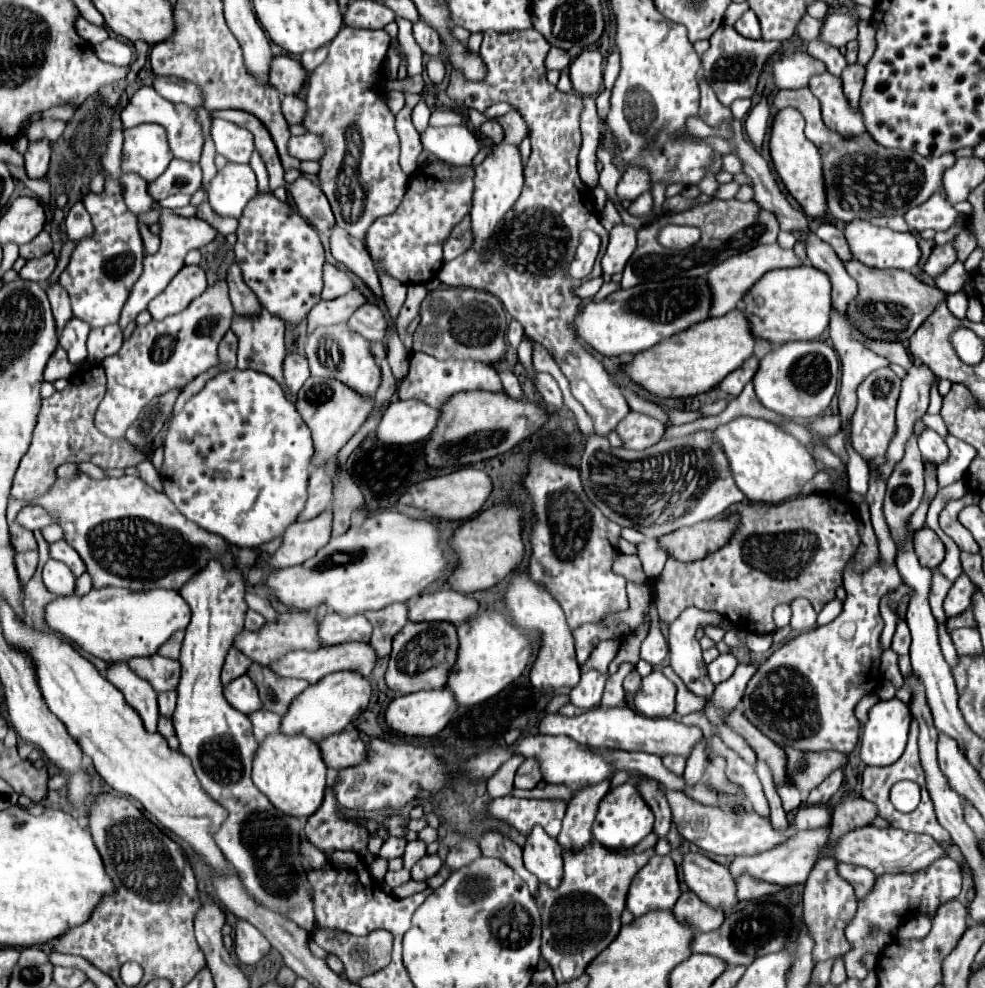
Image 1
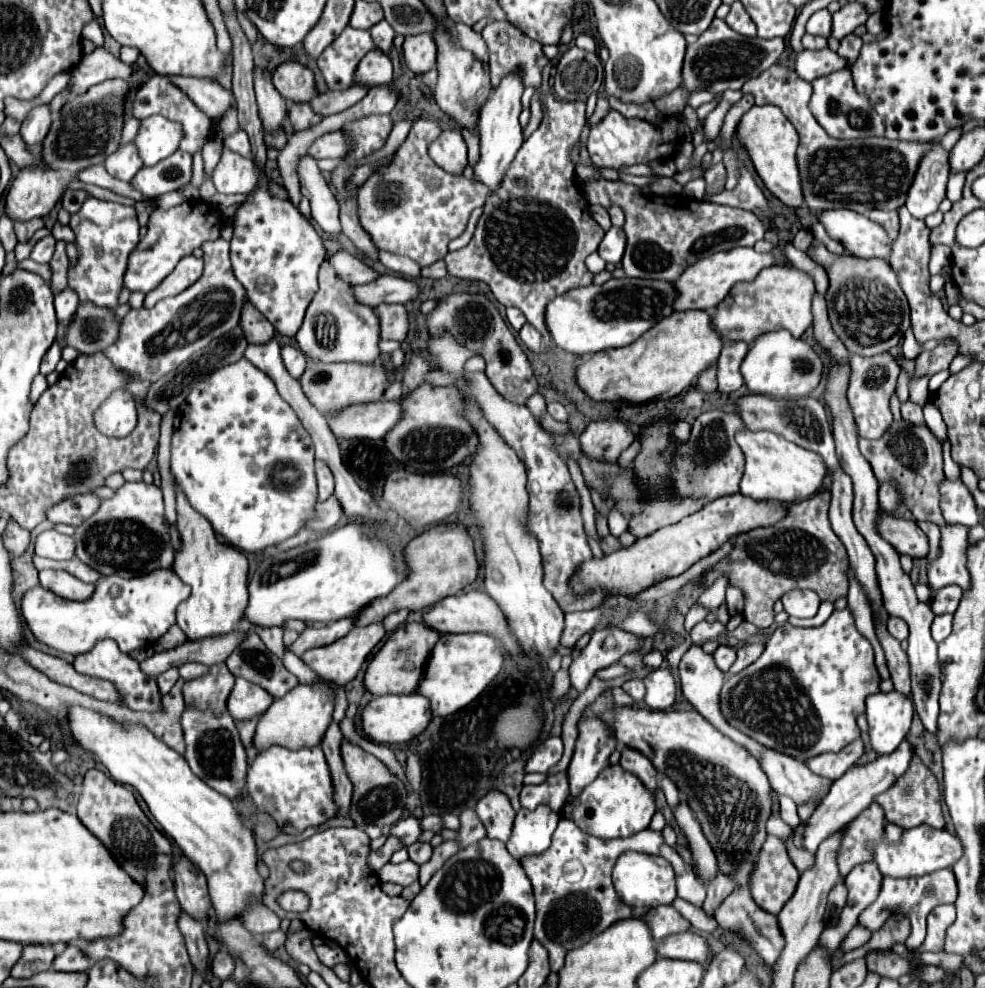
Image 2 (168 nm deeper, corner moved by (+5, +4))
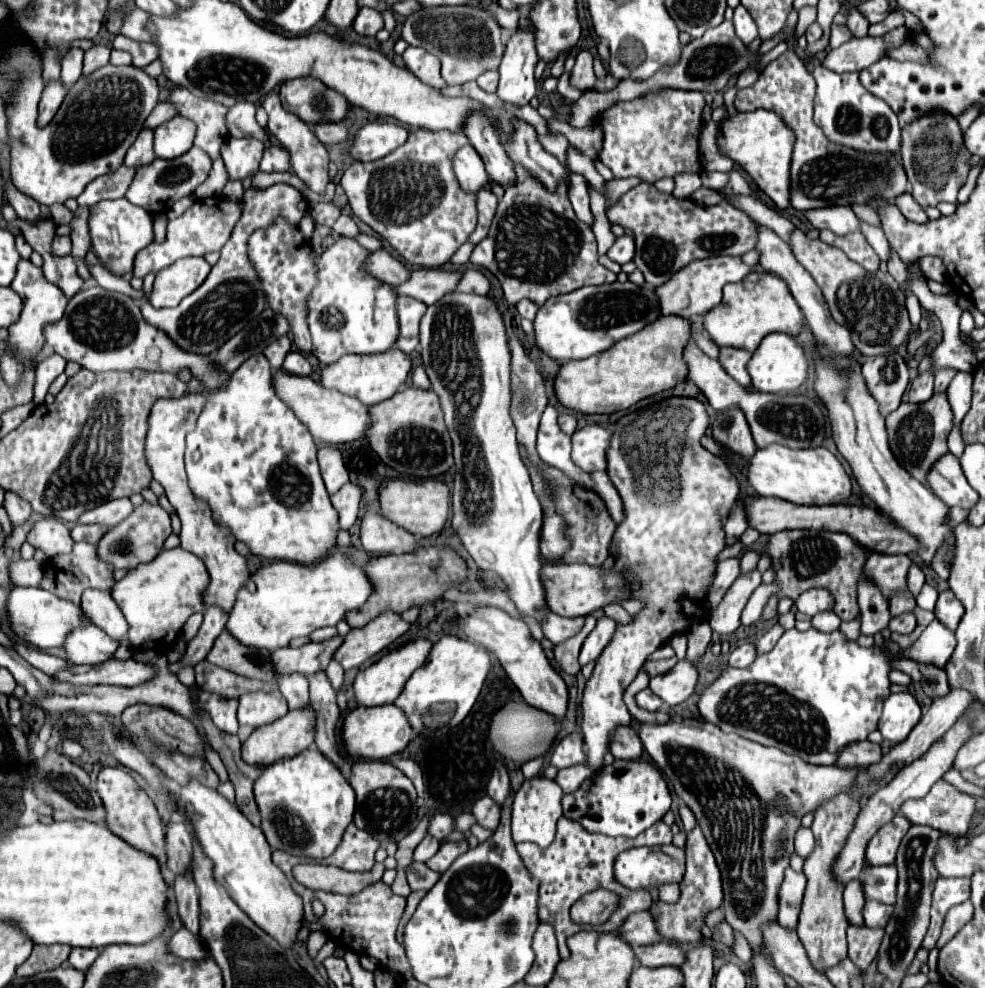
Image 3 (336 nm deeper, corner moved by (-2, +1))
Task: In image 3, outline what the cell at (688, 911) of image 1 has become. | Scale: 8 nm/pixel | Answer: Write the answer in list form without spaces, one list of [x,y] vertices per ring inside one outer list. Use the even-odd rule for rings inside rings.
[[[642,911],[642,913],[630,915],[628,921],[620,927],[620,935],[622,935],[632,947],[652,945],[652,943],[664,941],[662,933],[658,931],[656,919],[652,917],[650,911]]]

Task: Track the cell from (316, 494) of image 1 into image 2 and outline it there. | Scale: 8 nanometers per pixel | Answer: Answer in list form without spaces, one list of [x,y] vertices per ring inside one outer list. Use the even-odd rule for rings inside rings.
[[[315,460],[315,470],[317,470],[317,484],[319,484],[319,500],[325,500],[333,494],[335,482],[329,466],[321,460]]]

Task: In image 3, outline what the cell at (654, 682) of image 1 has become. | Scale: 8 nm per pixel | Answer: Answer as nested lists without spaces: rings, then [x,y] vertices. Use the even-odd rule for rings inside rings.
[[[678,661],[674,669],[670,669],[664,675],[656,675],[650,679],[650,689],[668,705],[674,707],[682,701],[686,701],[696,685],[698,673],[692,663]]]

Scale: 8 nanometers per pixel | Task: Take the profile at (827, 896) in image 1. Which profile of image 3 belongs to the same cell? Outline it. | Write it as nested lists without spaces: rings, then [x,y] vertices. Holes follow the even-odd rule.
[[[896,813],[896,817],[888,825],[882,825],[880,831],[868,841],[866,865],[894,863],[900,839],[906,835],[908,829],[910,829],[910,821],[906,821],[902,813]]]

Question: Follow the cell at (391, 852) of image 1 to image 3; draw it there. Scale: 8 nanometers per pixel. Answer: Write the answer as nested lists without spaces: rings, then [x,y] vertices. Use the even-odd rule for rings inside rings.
[[[434,813],[428,821],[428,835],[442,841],[448,833],[452,833],[452,817],[448,813]]]

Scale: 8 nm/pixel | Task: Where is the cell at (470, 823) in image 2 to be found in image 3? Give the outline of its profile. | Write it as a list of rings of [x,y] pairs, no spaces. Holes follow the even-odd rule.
[[[482,797],[480,801],[476,801],[476,805],[472,807],[472,815],[476,817],[476,823],[480,827],[490,831],[496,831],[500,823],[500,807],[490,797]]]

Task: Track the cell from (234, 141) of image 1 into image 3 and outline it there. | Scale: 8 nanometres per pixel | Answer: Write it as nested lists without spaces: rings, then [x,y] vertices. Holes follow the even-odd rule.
[[[282,147],[264,149],[260,171],[272,173],[272,171],[288,171],[288,169],[290,169],[290,157],[288,157],[286,149],[282,149]]]

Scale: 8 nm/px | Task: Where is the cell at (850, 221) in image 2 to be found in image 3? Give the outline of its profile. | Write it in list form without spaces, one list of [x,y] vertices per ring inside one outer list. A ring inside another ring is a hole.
[[[826,207],[826,209],[812,209],[806,213],[808,221],[816,229],[828,229],[836,235],[848,235],[860,231],[860,219],[850,207]]]

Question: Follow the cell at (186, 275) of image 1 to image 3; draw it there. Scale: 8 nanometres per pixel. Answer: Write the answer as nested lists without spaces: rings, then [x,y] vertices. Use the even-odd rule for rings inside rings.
[[[186,257],[176,261],[172,267],[156,273],[150,303],[156,309],[176,307],[188,293],[202,285],[208,273],[210,265],[204,261],[204,257]]]

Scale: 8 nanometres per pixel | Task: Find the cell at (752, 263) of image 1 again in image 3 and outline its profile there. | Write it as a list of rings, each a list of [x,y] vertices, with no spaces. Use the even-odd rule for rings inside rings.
[[[708,257],[702,261],[692,261],[692,265],[686,265],[676,275],[672,275],[666,285],[660,285],[656,289],[662,305],[662,315],[680,315],[680,317],[692,317],[692,315],[706,315],[710,309],[720,305],[722,301],[722,287],[726,283],[738,283],[748,273],[752,273],[752,267],[742,261],[742,257]]]

